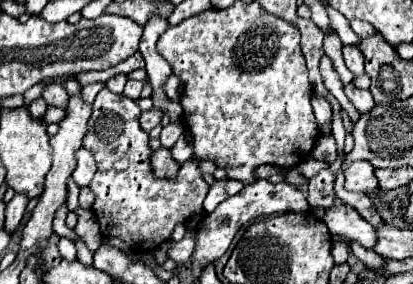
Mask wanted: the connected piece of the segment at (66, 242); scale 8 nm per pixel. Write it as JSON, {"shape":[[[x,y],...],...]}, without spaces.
{"shape":[[[61,238],[58,248],[62,258],[68,261],[76,260],[76,248],[73,242],[67,238]]]}

